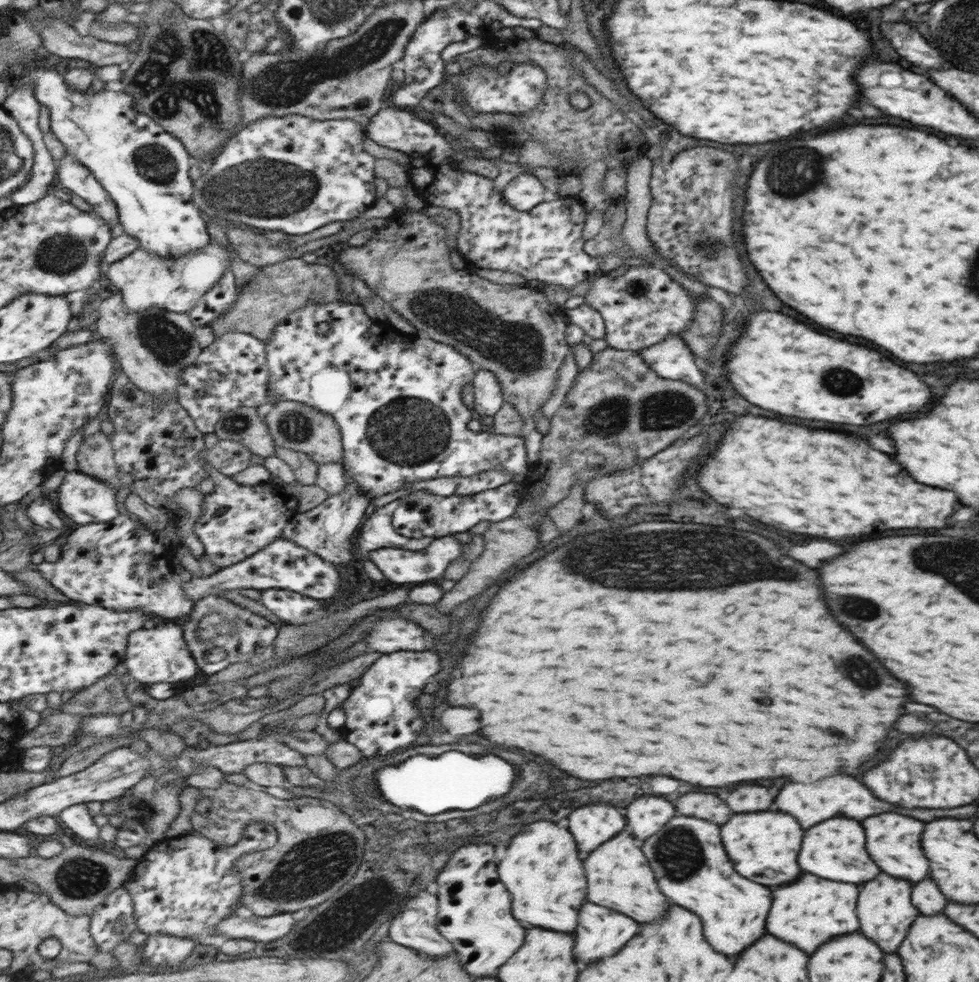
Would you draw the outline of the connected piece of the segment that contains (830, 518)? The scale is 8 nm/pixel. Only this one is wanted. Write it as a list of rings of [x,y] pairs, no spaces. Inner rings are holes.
[[[762,416],[738,418],[720,440],[718,456],[714,456],[714,460],[706,460],[704,464],[698,474],[698,484],[714,500],[732,508],[742,508],[748,516],[782,530],[830,540],[846,540],[850,536],[854,540],[864,540],[866,534],[870,538],[878,538],[882,532],[902,528],[940,530],[944,528],[944,520],[948,520],[960,504],[952,490],[932,488],[916,482],[910,472],[894,462],[888,454],[870,448],[866,438],[826,430],[808,430],[804,426]]]

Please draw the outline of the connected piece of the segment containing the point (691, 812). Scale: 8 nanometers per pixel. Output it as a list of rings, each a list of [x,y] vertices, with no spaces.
[[[692,792],[678,798],[676,804],[682,816],[702,816],[702,820],[714,820],[714,824],[724,824],[732,816],[732,810],[714,794]]]

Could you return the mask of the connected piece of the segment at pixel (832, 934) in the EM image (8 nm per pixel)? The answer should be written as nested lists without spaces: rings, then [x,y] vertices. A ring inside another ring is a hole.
[[[806,874],[798,884],[778,888],[778,896],[774,896],[774,912],[770,912],[770,934],[790,944],[798,944],[798,948],[812,954],[824,942],[858,930],[858,892],[856,884],[838,884]]]

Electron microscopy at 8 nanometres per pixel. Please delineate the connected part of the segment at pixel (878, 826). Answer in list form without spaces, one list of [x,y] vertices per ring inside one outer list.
[[[886,812],[882,816],[872,816],[870,820],[864,820],[862,824],[866,824],[866,832],[870,832],[870,852],[874,852],[874,860],[878,860],[882,868],[886,868],[886,874],[898,876],[910,882],[920,882],[930,876],[930,864],[920,846],[924,822],[914,820],[910,816]]]

